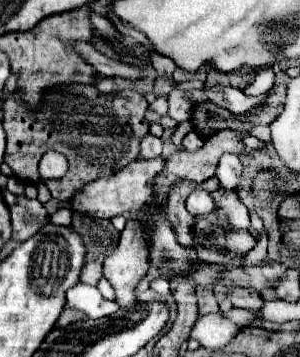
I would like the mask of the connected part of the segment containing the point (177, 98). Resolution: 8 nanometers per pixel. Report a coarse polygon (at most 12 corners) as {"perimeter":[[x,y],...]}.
{"perimeter":[[175,87],[169,93],[169,115],[183,123],[191,119],[193,103],[187,91]]}

